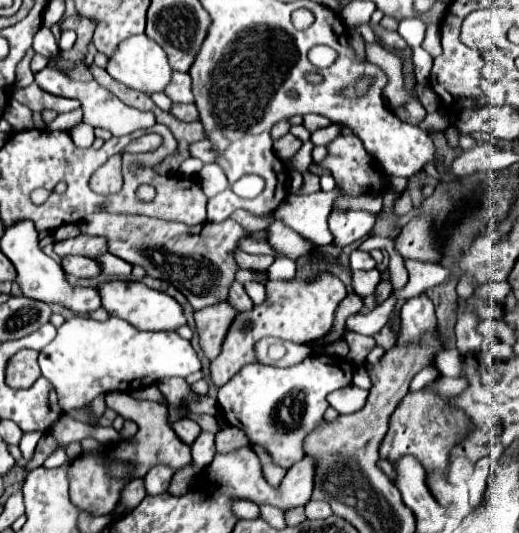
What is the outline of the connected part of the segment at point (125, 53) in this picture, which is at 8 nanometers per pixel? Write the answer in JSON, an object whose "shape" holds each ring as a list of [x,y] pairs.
{"shape":[[[133,35],[133,37],[125,39],[117,47],[117,53],[109,59],[107,73],[113,79],[117,79],[119,83],[127,85],[129,89],[135,89],[135,91],[141,91],[145,95],[151,95],[151,93],[157,93],[157,91],[159,93],[165,91],[165,85],[169,85],[169,81],[171,81],[173,69],[169,65],[167,53],[155,41],[151,41],[147,35]]]}

